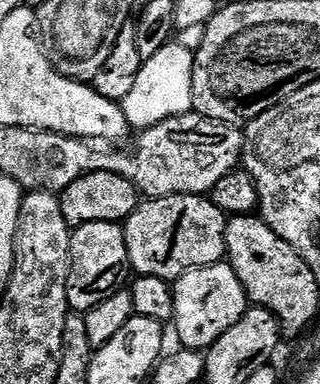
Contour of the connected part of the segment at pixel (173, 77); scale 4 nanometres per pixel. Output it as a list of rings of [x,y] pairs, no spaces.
[[[206,25],[180,29],[177,41],[179,37],[180,43],[184,46],[168,43],[165,47],[161,47],[161,51],[157,51],[157,55],[153,55],[153,59],[144,61],[137,75],[137,84],[133,86],[133,91],[129,91],[129,95],[125,95],[121,103],[125,119],[132,130],[142,131],[165,119],[173,119],[192,112],[191,88],[195,66],[195,55],[192,51],[201,47],[206,30]]]

